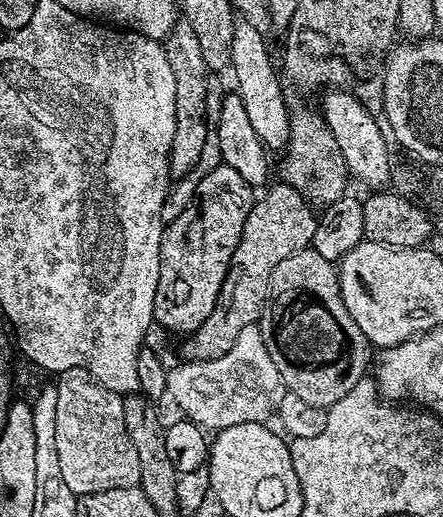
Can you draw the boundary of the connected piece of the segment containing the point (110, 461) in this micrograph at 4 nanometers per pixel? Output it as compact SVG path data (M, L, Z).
M80 368L65 370L63 374L57 375L56 385L58 388L56 392L56 453L60 455L60 476L64 476L64 484L68 484L68 488L72 488L72 492L79 496L104 492L108 488L137 486L140 480L140 460L136 456L136 448L132 444L132 440L128 440L128 432L124 428L123 395L113 394L108 388L104 388L99 384L87 370L81 370Z

